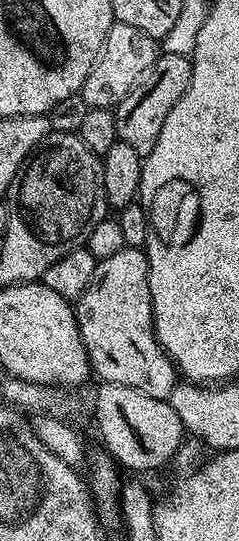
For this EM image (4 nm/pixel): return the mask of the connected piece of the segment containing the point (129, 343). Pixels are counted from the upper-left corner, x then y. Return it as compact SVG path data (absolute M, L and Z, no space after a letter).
M126 248L115 252L115 256L100 259L95 268L95 276L91 276L91 284L87 284L83 296L76 299L75 309L79 336L85 345L92 373L96 377L98 374L102 383L127 385L147 396L168 399L173 387L179 381L179 375L173 361L169 359L168 352L161 347L153 331L153 302L149 298L144 249Z

